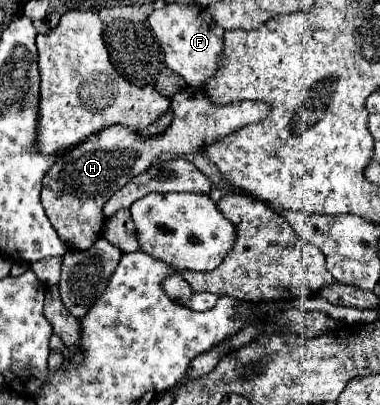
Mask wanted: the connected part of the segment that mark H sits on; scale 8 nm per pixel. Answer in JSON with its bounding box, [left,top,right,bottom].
[42,89,270,249]

